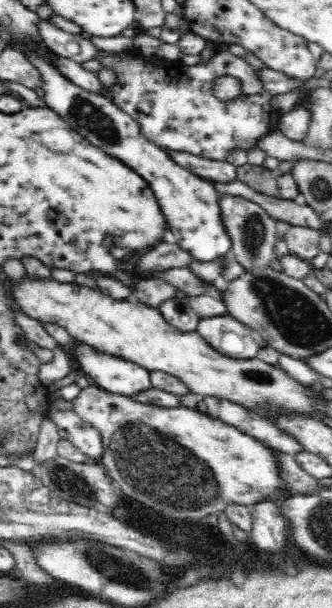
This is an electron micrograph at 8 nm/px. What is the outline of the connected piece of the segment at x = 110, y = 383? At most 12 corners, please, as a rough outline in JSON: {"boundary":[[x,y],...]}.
{"boundary":[[81,343],[80,367],[101,389],[128,397],[155,389],[150,371]]}

